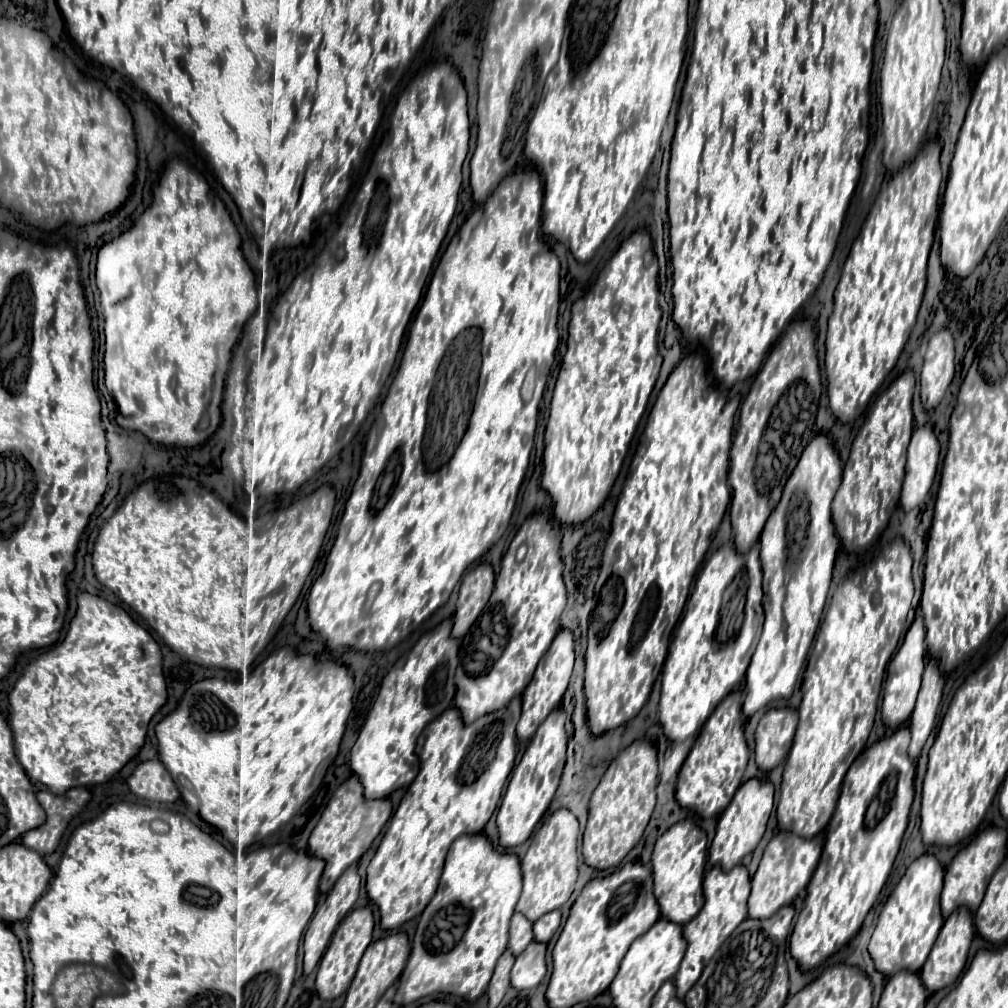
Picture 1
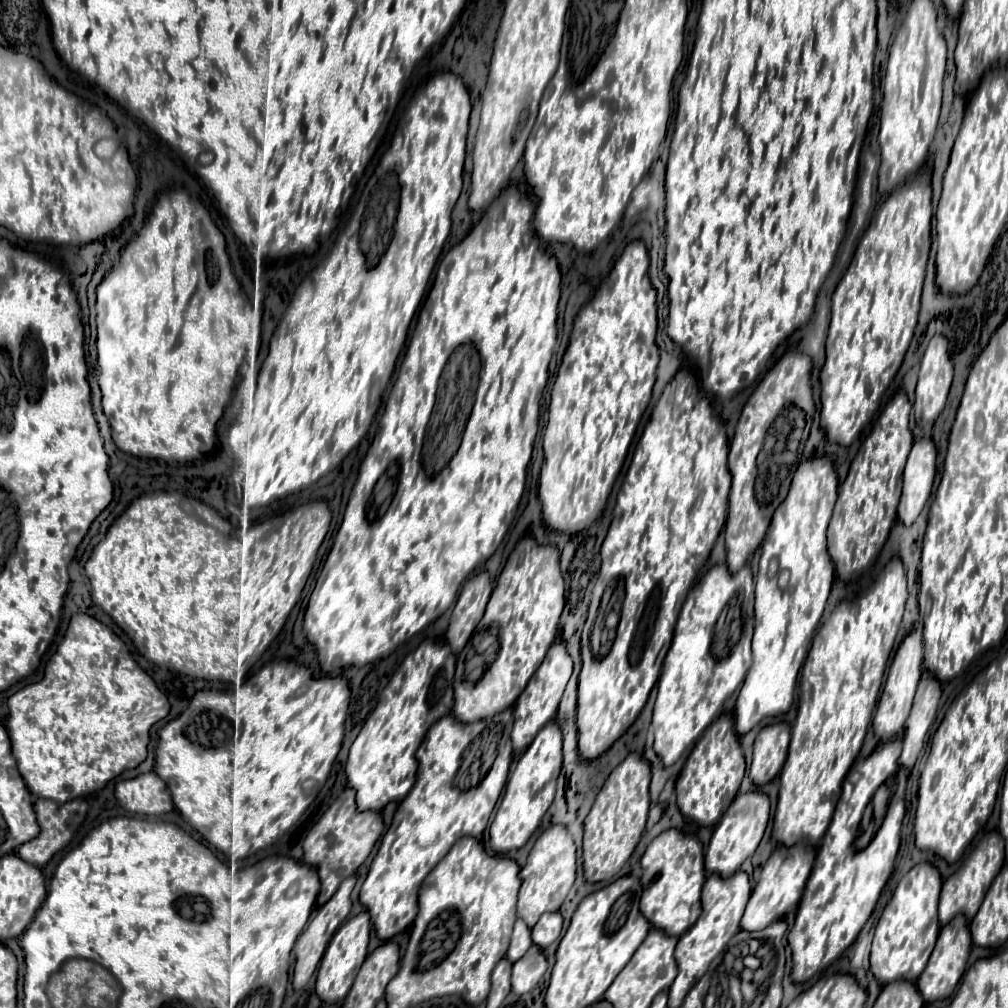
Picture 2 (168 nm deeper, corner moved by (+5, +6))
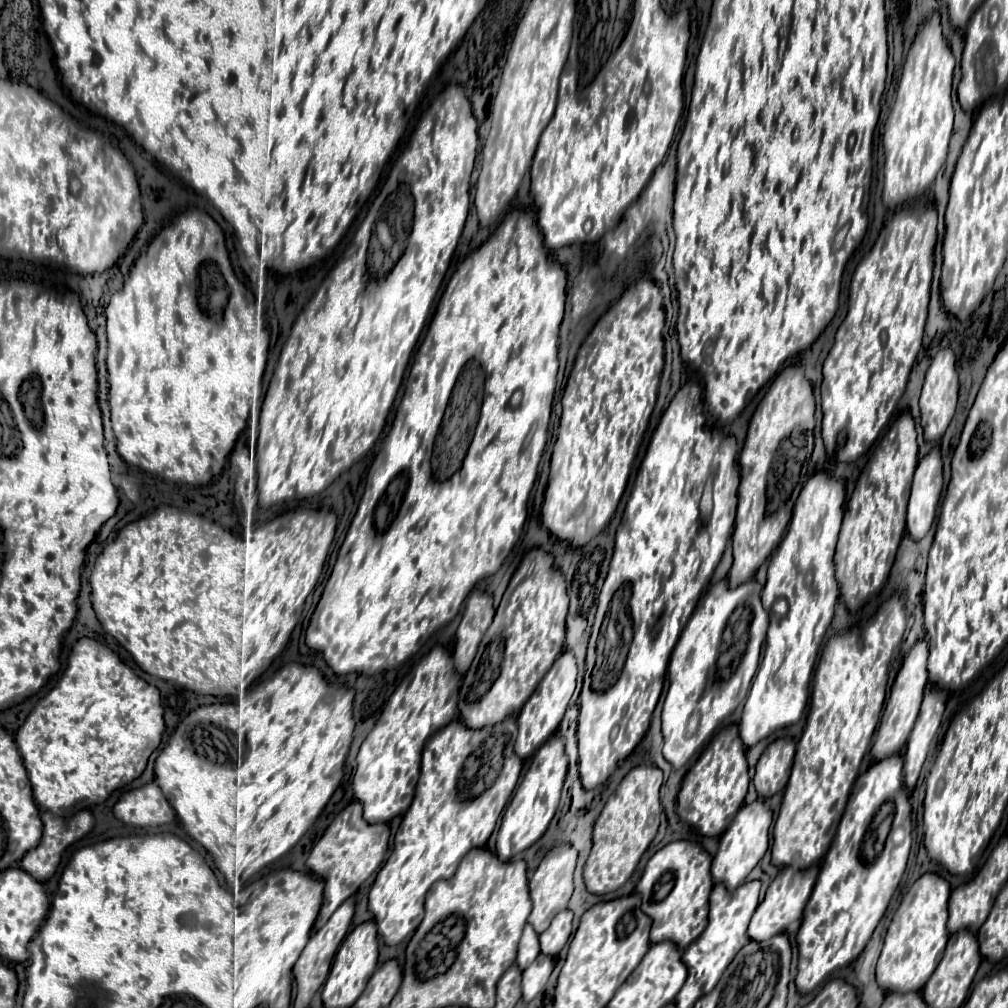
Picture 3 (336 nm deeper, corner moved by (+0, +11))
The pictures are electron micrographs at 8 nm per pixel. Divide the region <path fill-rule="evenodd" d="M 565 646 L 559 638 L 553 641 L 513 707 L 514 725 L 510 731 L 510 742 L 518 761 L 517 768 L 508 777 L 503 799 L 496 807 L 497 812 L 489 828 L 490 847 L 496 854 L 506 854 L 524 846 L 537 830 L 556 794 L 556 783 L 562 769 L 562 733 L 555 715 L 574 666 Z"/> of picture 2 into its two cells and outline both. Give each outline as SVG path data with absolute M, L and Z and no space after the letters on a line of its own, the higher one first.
M559 638L553 641L553 644L551 644L545 654L543 662L531 676L529 683L521 691L520 696L517 697L513 707L514 725L512 731L510 731L510 742L512 743L515 756L521 755L530 742L533 742L539 730L547 722L555 719L563 691L574 666L574 662L572 662L572 658L565 646L565 643Z
M556 719L547 722L526 750L517 756L517 768L509 775L504 796L490 825L490 847L496 854L521 848L540 825L543 815L553 803L556 783L562 769L562 733Z

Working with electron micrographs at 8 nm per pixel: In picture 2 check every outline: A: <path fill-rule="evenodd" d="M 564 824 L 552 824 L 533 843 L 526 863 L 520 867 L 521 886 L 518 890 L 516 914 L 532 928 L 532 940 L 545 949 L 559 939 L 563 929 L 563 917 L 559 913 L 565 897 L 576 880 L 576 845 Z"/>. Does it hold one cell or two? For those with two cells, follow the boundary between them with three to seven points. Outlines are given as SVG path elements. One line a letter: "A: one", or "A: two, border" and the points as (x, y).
A: two, border (558, 911), (543, 913), (532, 927)

